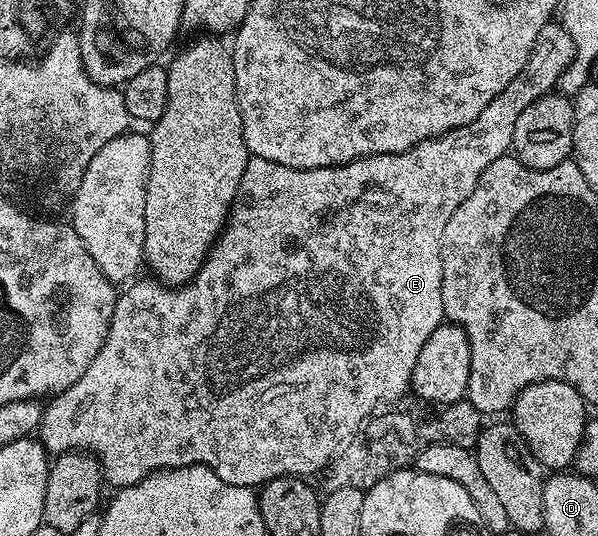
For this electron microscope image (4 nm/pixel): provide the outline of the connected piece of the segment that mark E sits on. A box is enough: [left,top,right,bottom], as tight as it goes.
[39,23,575,489]

